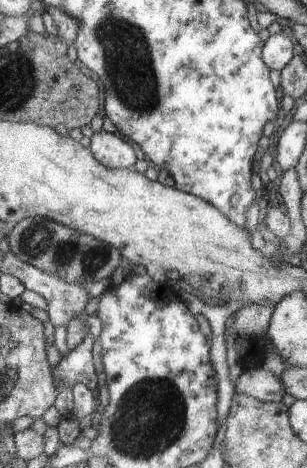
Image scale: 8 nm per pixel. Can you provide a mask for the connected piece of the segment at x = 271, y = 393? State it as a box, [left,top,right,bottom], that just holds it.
[236,367,287,403]

